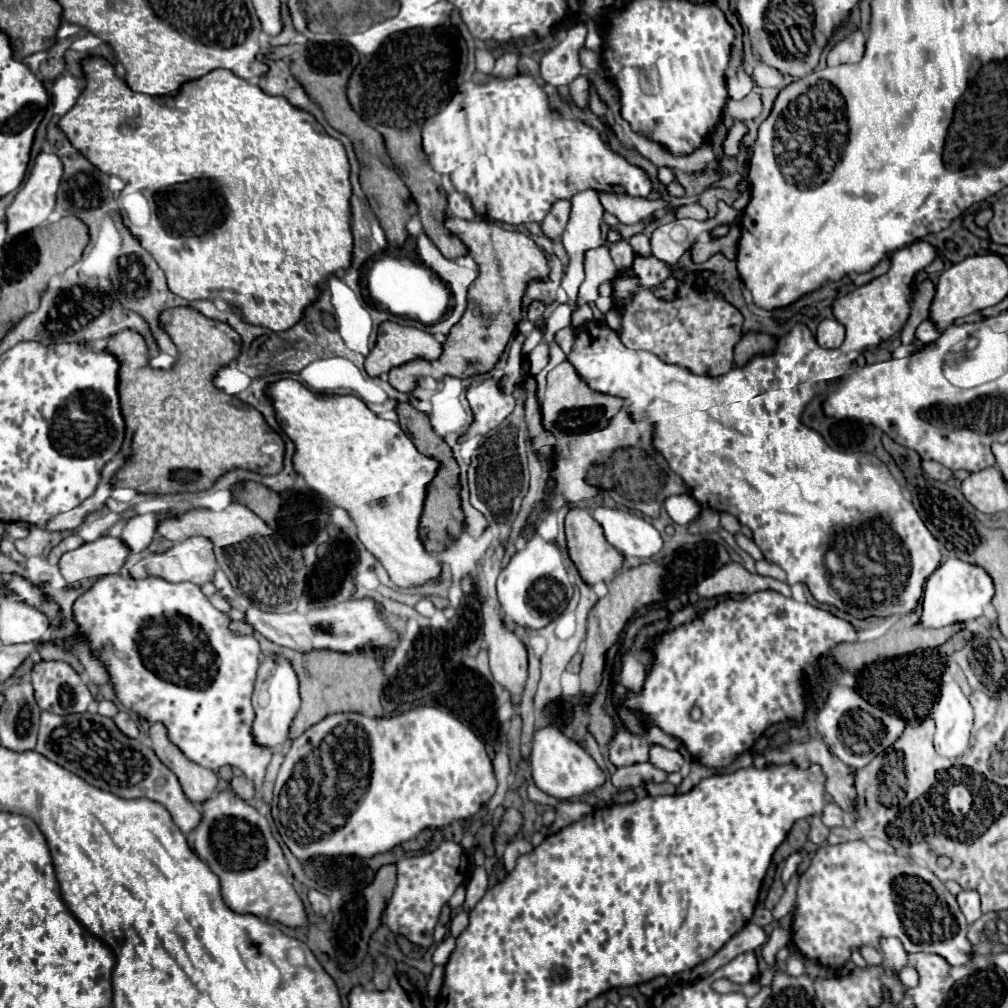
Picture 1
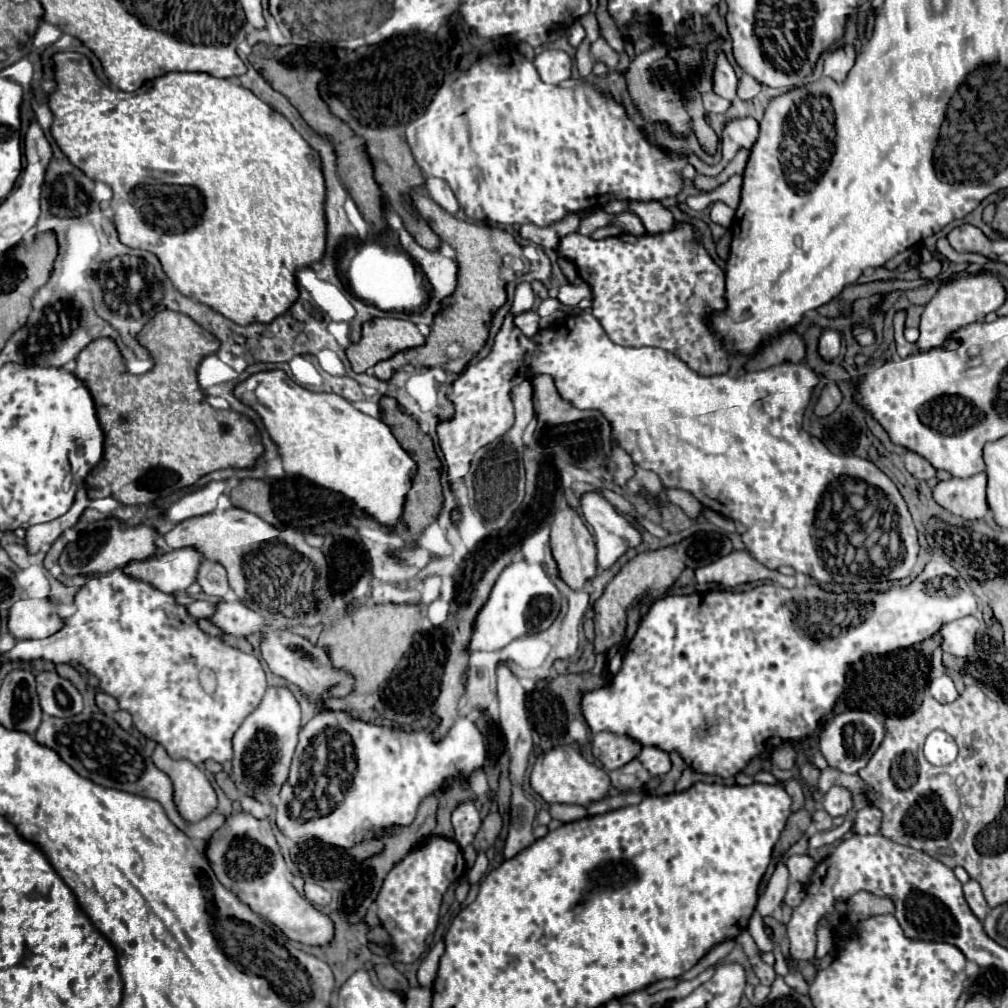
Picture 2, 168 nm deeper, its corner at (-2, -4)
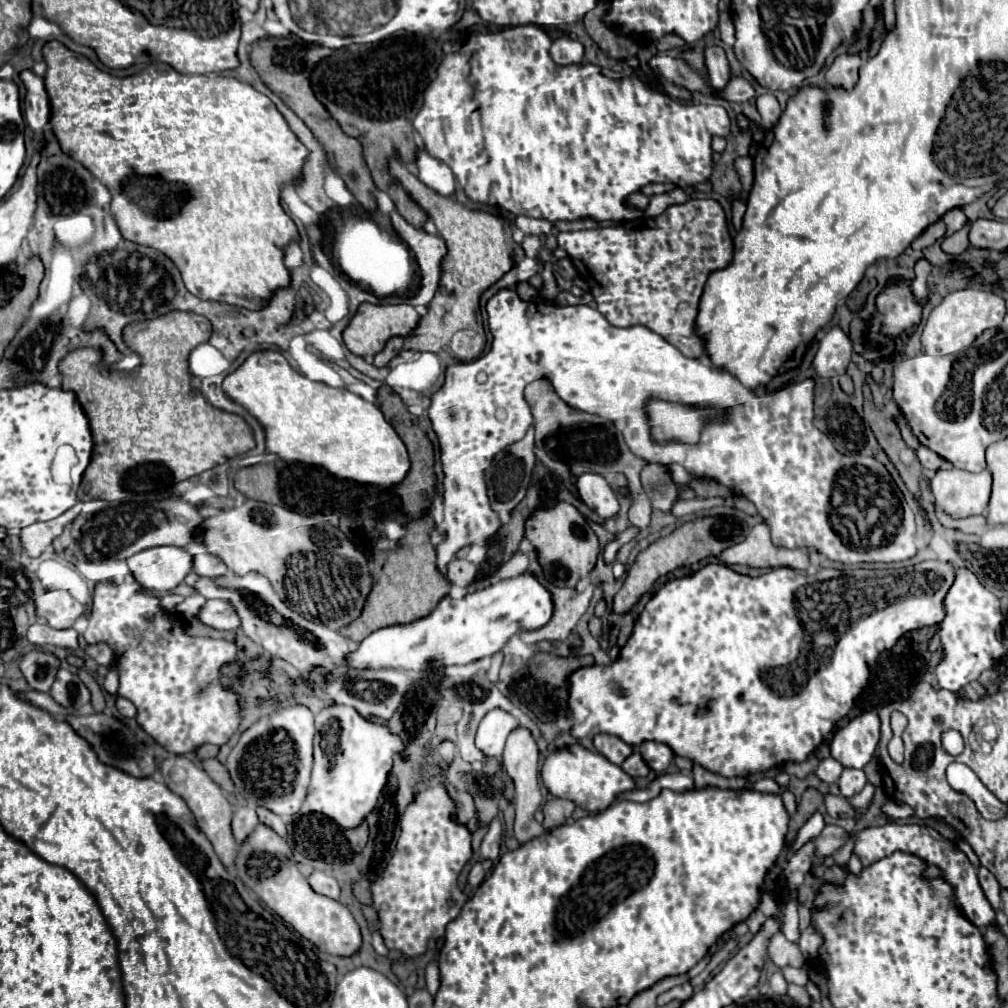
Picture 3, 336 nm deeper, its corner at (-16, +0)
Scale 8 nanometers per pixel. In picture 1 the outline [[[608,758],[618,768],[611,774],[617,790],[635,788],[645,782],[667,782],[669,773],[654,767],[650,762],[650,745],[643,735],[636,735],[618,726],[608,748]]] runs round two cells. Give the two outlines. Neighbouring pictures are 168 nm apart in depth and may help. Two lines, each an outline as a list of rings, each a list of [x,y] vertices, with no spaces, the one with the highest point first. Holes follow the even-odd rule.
[[[618,726],[608,748],[608,758],[616,768],[650,762],[650,745],[643,735]]]
[[[636,763],[636,765],[618,768],[616,773],[611,774],[611,782],[618,791],[621,791],[627,788],[633,789],[648,781],[667,782],[668,775],[669,773],[654,767],[652,763]]]

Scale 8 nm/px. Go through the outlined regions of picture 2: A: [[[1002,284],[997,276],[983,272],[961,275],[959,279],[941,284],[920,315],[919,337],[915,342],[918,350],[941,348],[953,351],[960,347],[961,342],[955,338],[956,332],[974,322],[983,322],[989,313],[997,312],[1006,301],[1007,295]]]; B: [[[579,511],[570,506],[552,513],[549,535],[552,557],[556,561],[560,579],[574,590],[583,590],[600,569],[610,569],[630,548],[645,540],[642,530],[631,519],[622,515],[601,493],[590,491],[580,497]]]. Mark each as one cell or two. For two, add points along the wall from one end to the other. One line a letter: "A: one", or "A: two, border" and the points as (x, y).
A: one
B: two, border (579, 510), (579, 514), (593, 535), (596, 548), (596, 565), (598, 567)

